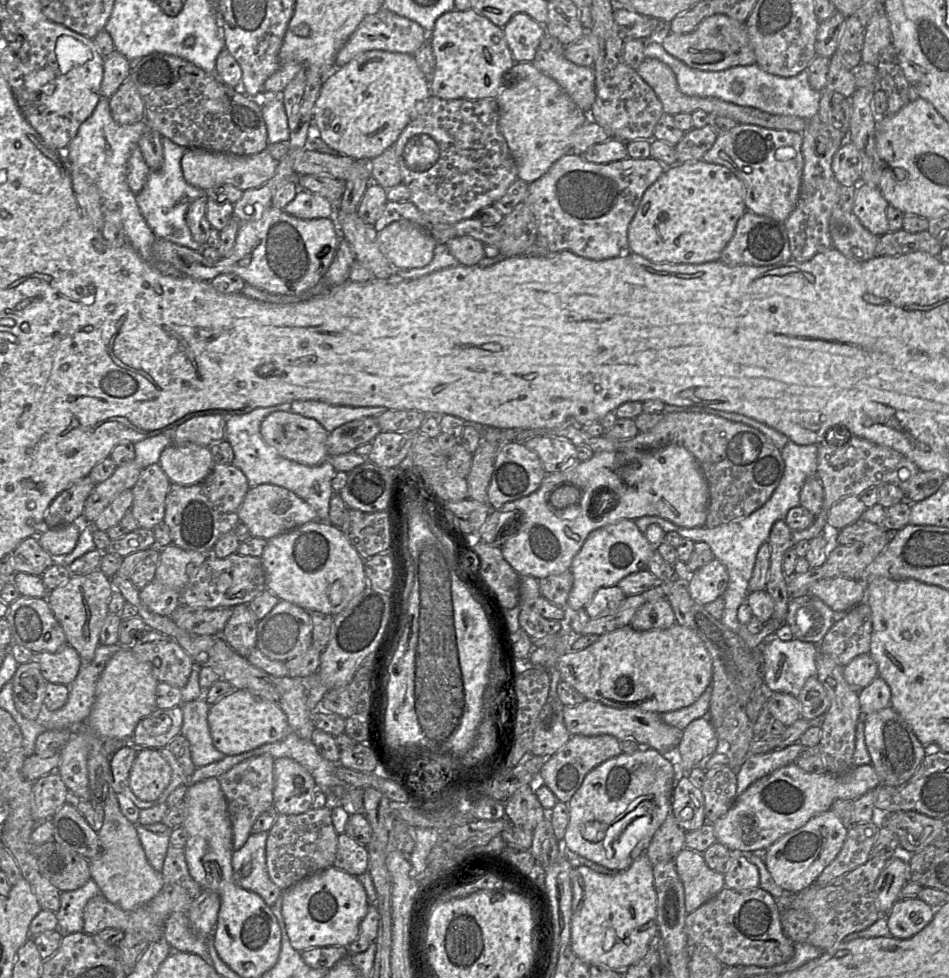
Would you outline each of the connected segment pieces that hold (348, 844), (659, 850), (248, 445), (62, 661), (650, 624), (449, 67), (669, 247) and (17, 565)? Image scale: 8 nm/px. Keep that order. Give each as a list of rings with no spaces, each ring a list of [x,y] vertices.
[[[345,833],[339,834],[333,866],[354,876],[366,872],[368,869],[366,846],[357,843]]]
[[[672,813],[654,834],[647,850],[651,864],[671,861],[686,847],[686,833],[679,825]]]
[[[283,403],[256,408],[246,414],[227,417],[225,440],[230,443],[233,449],[232,464],[244,473],[250,488],[261,484],[272,484],[286,488],[307,502],[316,511],[319,521],[328,522],[330,501],[334,495],[331,481],[337,475],[337,471],[329,458],[318,465],[307,466],[282,457],[268,445],[261,436],[260,425],[267,415],[275,411],[291,412],[291,404]]]
[[[66,644],[56,652],[35,654],[40,672],[47,683],[69,686],[76,678],[82,660],[77,651]]]
[[[666,598],[647,602],[634,615],[630,626],[636,631],[667,629],[676,624],[672,606]]]
[[[452,10],[440,16],[429,34],[436,67],[430,80],[432,96],[444,100],[496,98],[505,74],[516,63],[503,29],[473,10]]]
[[[703,160],[676,163],[674,166],[666,168],[664,173],[643,194],[638,209],[628,228],[628,249],[656,263],[703,264],[719,261],[722,251],[734,235],[738,220],[747,210],[745,196],[746,192],[743,182],[731,170],[723,165],[707,163]]]
[[[37,536],[23,540],[11,553],[15,572],[41,576],[55,558],[39,544]]]

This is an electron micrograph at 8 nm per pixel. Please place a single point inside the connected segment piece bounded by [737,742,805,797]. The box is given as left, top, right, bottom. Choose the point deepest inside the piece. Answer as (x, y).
(755, 767)

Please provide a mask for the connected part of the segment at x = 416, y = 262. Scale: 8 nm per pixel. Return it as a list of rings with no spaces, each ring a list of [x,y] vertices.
[[[399,220],[377,232],[378,245],[395,269],[427,266],[437,245],[431,234],[408,220]]]

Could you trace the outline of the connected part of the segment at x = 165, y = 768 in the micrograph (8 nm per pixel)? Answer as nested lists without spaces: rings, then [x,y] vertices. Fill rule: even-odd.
[[[139,748],[129,773],[129,786],[141,801],[156,800],[170,781],[170,766],[159,749]]]

